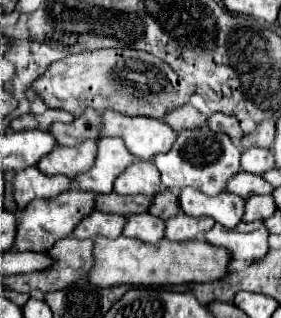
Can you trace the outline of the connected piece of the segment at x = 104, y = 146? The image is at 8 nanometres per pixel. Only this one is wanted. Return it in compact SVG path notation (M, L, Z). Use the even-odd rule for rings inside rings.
M100 138L98 156L92 170L80 174L74 182L82 190L94 190L98 194L110 194L112 184L120 172L124 172L134 162L122 138Z

